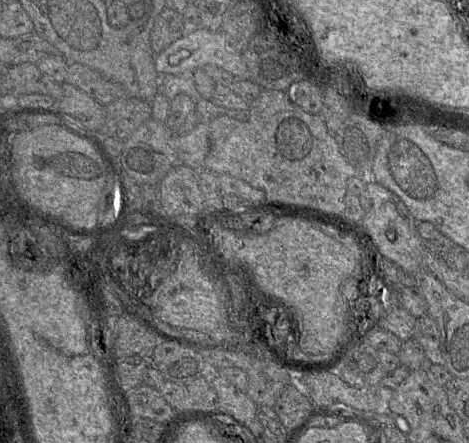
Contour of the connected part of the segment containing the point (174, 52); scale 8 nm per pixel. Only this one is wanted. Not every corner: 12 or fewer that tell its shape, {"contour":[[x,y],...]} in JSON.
{"contour":[[201,26],[155,55],[159,75],[208,64],[250,79],[221,30]]}

